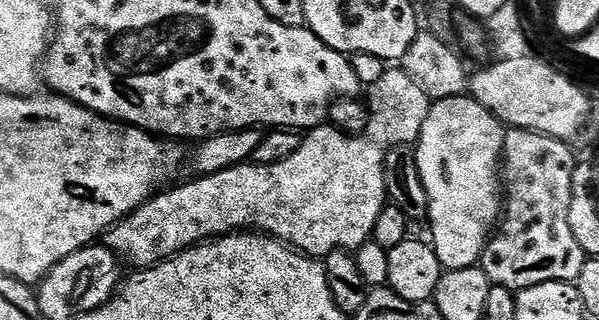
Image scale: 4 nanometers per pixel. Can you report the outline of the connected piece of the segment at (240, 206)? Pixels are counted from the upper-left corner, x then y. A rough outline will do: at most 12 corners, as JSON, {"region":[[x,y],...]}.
{"region":[[403,69],[368,129],[169,186],[106,233],[147,269],[251,231],[313,257],[369,242],[384,156],[430,106]]}

